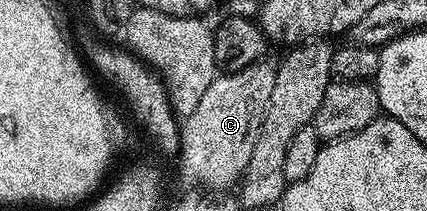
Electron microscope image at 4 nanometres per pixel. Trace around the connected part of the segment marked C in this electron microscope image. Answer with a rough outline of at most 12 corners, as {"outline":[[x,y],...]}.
{"outline":[[276,63],[220,73],[181,122],[185,177],[236,185]]}

